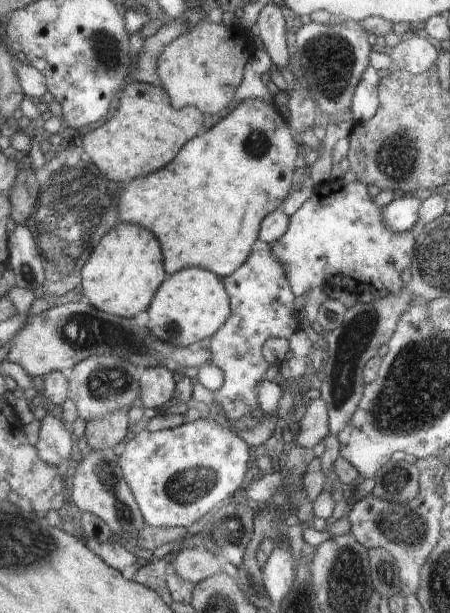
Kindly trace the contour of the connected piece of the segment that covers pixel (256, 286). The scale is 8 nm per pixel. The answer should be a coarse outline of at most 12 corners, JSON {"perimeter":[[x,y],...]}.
{"perimeter":[[258,245],[224,278],[232,313],[209,338],[222,416],[258,408],[274,337],[302,331],[286,271]]}

